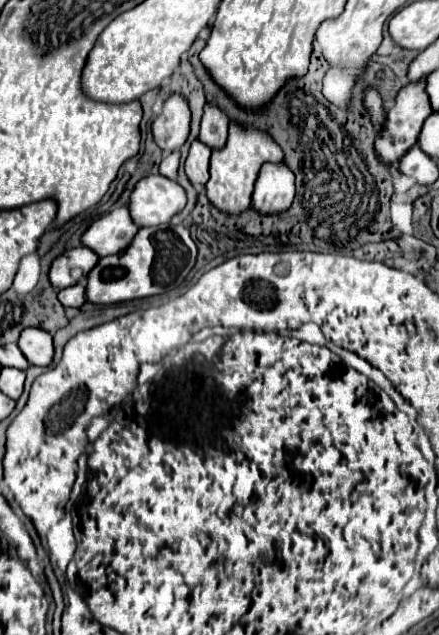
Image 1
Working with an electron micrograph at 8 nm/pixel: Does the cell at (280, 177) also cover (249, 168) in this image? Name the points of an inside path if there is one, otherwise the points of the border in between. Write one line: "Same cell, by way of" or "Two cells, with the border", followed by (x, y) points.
Two cells, with the border (251, 206), (254, 186), (256, 180), (258, 179), (260, 170), (262, 170), (262, 166), (266, 165), (267, 163), (277, 164), (282, 162)

